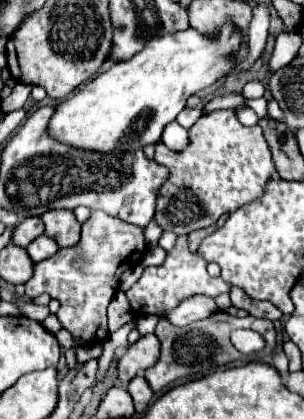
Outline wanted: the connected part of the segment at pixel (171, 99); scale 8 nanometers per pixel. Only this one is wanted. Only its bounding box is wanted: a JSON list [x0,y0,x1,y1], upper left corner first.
[48,24,240,152]

